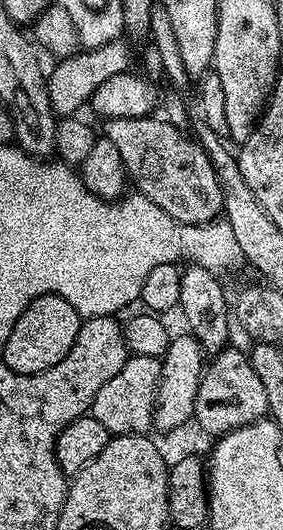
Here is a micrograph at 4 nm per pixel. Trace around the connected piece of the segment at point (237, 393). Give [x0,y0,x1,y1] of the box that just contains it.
[194,346,267,438]

